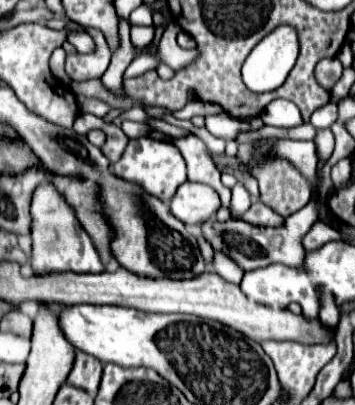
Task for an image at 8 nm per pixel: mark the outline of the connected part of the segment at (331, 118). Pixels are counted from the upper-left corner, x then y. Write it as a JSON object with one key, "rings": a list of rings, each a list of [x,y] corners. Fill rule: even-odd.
{"rings":[[[328,102],[326,106],[318,108],[318,110],[310,116],[310,124],[312,124],[316,130],[320,130],[320,128],[330,128],[330,126],[336,122],[336,118],[338,118],[338,108],[336,108],[336,104]]]}

